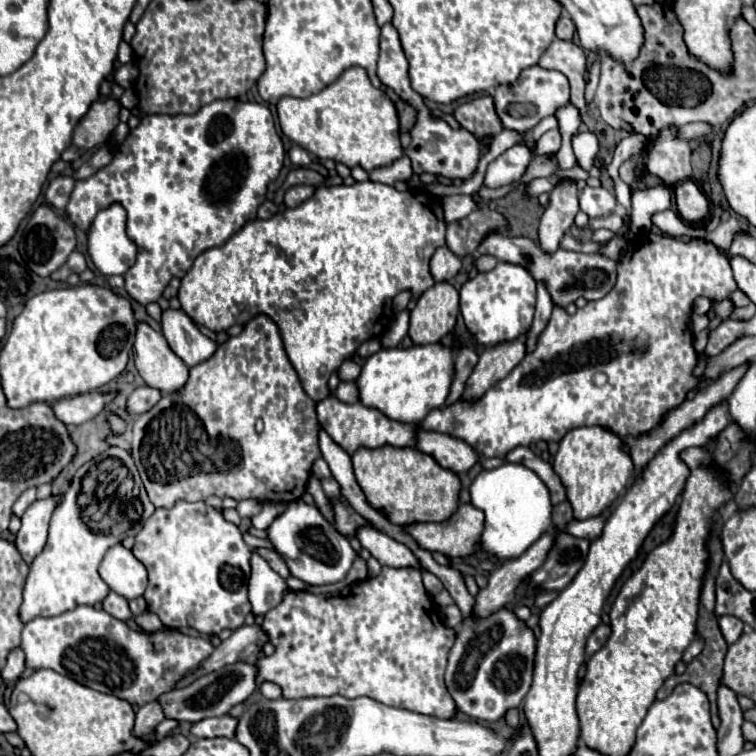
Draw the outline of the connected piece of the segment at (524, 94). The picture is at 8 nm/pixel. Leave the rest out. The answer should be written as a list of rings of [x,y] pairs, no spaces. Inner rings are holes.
[[[539,65],[529,67],[521,73],[519,81],[513,85],[499,85],[495,89],[495,109],[499,119],[503,121],[503,127],[527,131],[535,127],[543,117],[555,115],[555,111],[563,105],[563,101],[569,101],[569,81],[559,71],[549,71]]]

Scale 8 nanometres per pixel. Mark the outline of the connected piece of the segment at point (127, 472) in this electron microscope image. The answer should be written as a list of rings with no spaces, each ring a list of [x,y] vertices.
[[[111,449],[79,467],[53,511],[45,549],[29,567],[21,605],[23,621],[55,617],[77,605],[95,605],[107,597],[109,587],[99,577],[99,563],[109,547],[119,545],[127,535],[135,535],[153,513],[153,505],[143,493],[145,489],[141,489],[131,469]]]

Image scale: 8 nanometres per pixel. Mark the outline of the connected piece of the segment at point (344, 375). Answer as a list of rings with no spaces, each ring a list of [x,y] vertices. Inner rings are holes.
[[[347,359],[347,361],[339,367],[339,379],[341,379],[341,381],[355,381],[359,373],[361,373],[361,367],[359,367],[353,359]]]

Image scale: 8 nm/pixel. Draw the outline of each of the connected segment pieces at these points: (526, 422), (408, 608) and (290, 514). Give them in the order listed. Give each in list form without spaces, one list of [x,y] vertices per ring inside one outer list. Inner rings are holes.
[[[645,233],[629,241],[625,255],[617,263],[617,279],[613,289],[597,301],[587,301],[587,305],[577,309],[573,317],[567,315],[565,309],[555,307],[547,329],[537,341],[537,349],[525,355],[523,361],[511,371],[511,375],[493,385],[481,399],[477,399],[477,403],[457,401],[443,411],[433,409],[419,425],[409,425],[387,419],[381,411],[369,409],[363,403],[347,405],[331,395],[329,399],[317,403],[319,423],[349,455],[353,455],[361,445],[369,449],[383,445],[415,447],[413,435],[417,427],[437,433],[449,433],[463,439],[485,457],[501,459],[519,445],[537,441],[559,443],[567,431],[577,427],[611,427],[611,431],[615,431],[621,439],[625,439],[627,435],[639,435],[653,429],[661,421],[661,415],[665,415],[665,411],[685,401],[687,391],[693,389],[699,381],[697,377],[693,377],[697,355],[691,343],[689,327],[693,301],[701,295],[721,301],[737,289],[739,287],[733,279],[727,255],[719,253],[713,243],[703,239],[683,243],[669,235]]]
[[[383,567],[381,575],[361,581],[361,593],[353,593],[343,591],[341,597],[333,597],[333,595],[323,595],[323,593],[309,593],[309,591],[289,591],[285,595],[285,599],[273,607],[263,621],[263,627],[269,635],[269,641],[275,645],[275,653],[271,657],[261,657],[255,665],[257,669],[257,685],[271,681],[277,683],[283,689],[283,697],[285,699],[303,699],[303,697],[331,697],[331,695],[343,695],[343,697],[361,697],[367,695],[383,705],[391,705],[391,707],[405,707],[409,711],[417,711],[423,715],[437,715],[441,719],[451,719],[455,717],[455,703],[443,683],[443,673],[445,673],[445,663],[447,663],[447,653],[449,647],[453,645],[455,639],[455,629],[447,627],[443,621],[433,598],[426,592],[423,583],[421,583],[421,571],[409,571],[409,569],[395,569],[395,567]]]
[[[303,499],[293,501],[285,513],[281,513],[273,525],[267,529],[269,541],[275,545],[275,551],[283,557],[293,577],[309,585],[333,585],[345,579],[351,569],[357,553],[349,545],[349,539],[337,535],[333,525],[317,511],[315,505],[307,505]]]

